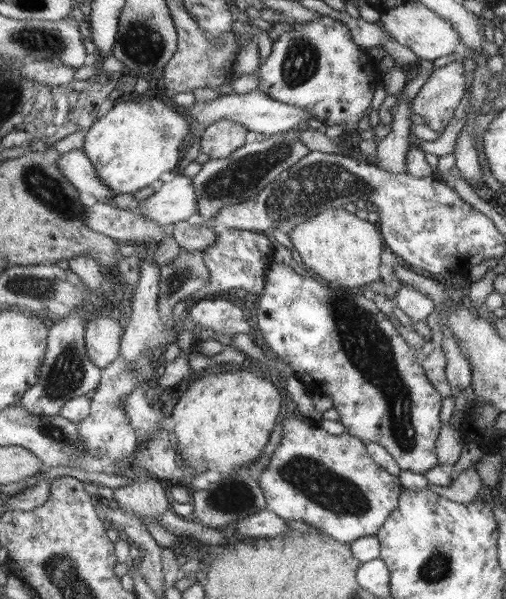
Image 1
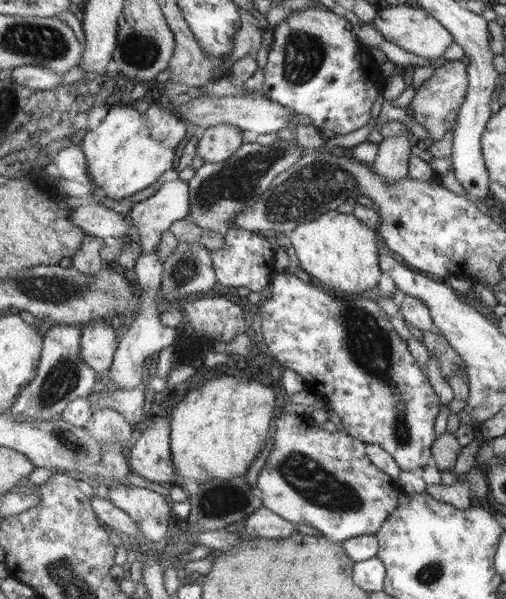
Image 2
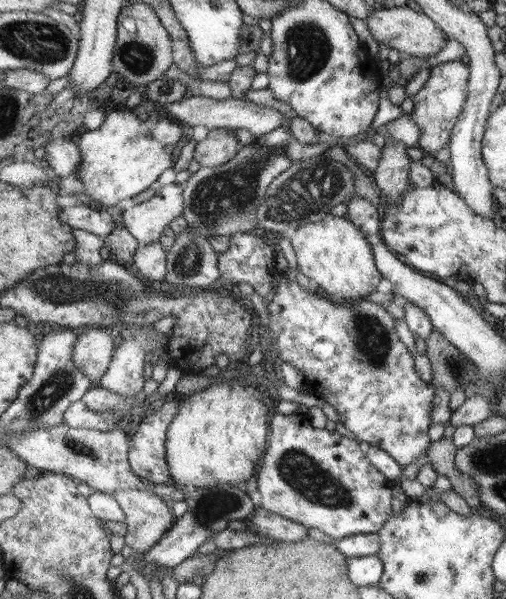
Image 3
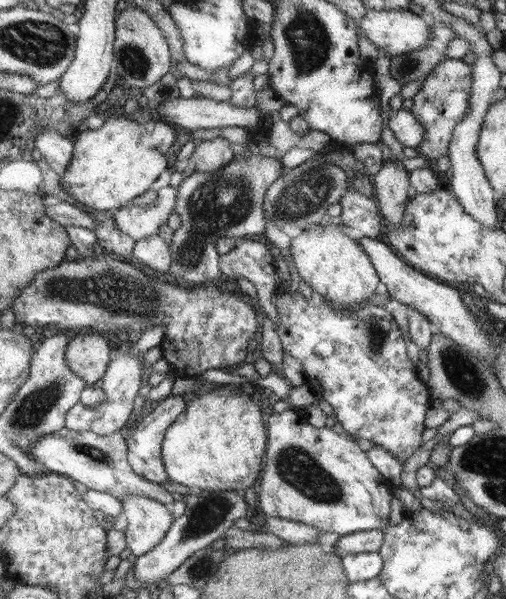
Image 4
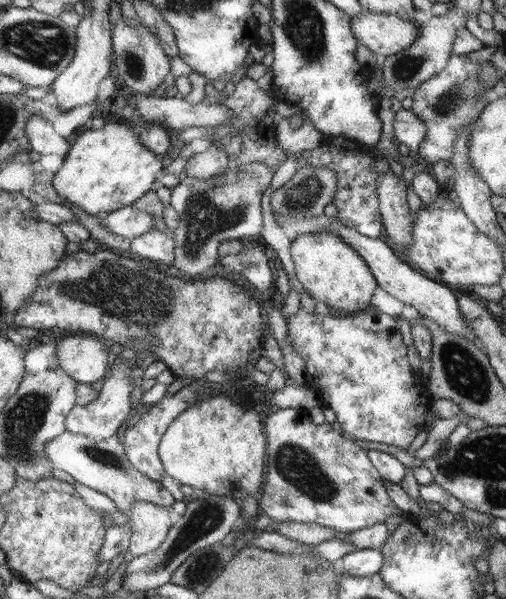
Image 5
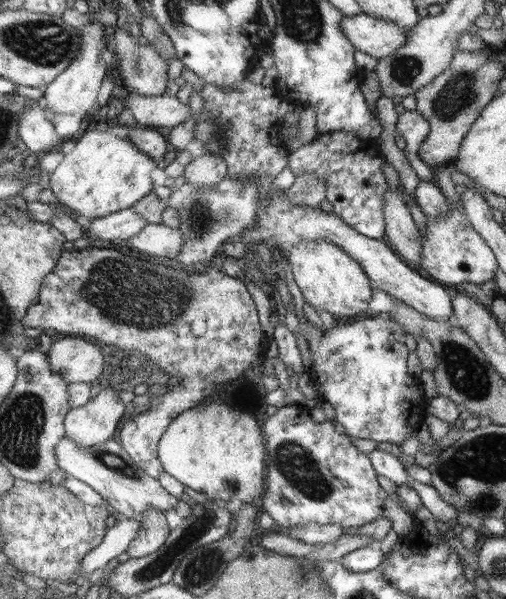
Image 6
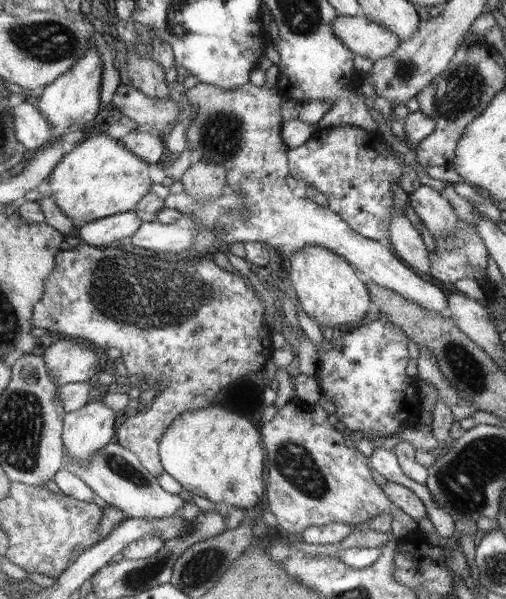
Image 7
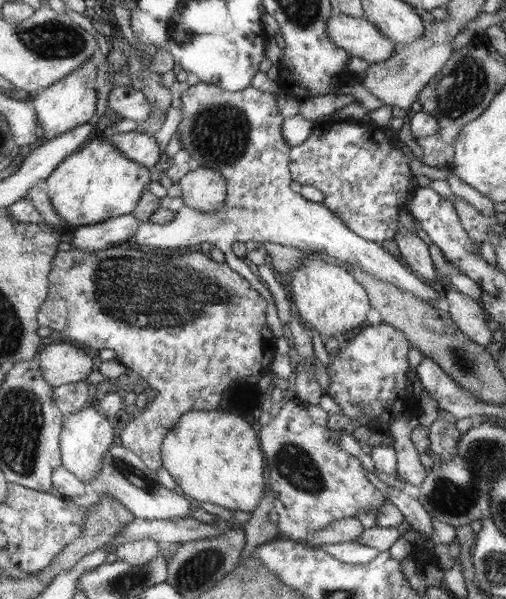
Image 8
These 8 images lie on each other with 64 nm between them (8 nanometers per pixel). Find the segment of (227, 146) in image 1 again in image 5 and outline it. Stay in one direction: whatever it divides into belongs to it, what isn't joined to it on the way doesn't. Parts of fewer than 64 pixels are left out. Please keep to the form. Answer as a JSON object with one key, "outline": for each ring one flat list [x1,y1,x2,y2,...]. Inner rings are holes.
{"outline":[[212,143,206,151,196,153,188,159,185,172,191,178,206,180,226,172,229,164,229,155,226,151,219,147,219,143]]}

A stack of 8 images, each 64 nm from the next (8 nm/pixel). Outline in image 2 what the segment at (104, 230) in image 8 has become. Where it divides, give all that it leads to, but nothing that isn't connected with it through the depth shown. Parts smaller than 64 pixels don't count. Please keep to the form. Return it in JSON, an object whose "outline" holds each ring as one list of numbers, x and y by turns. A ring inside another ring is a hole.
{"outline":[[181,179,168,181,154,196,133,203,129,220,137,228,137,239,142,252,149,253,156,249,161,234,168,231,175,220,189,216,188,187,188,183]]}

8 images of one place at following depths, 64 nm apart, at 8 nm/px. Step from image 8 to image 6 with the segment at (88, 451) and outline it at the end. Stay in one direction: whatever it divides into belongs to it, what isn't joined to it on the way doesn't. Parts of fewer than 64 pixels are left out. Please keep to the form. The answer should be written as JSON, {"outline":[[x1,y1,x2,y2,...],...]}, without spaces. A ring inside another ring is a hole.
{"outline":[[104,383,103,389,86,404,71,408,64,417,65,437,74,439,80,447,92,447,102,445,108,440,114,439,114,434,118,430,120,418,124,414,125,405,118,400,118,393,124,391,125,385]]}

